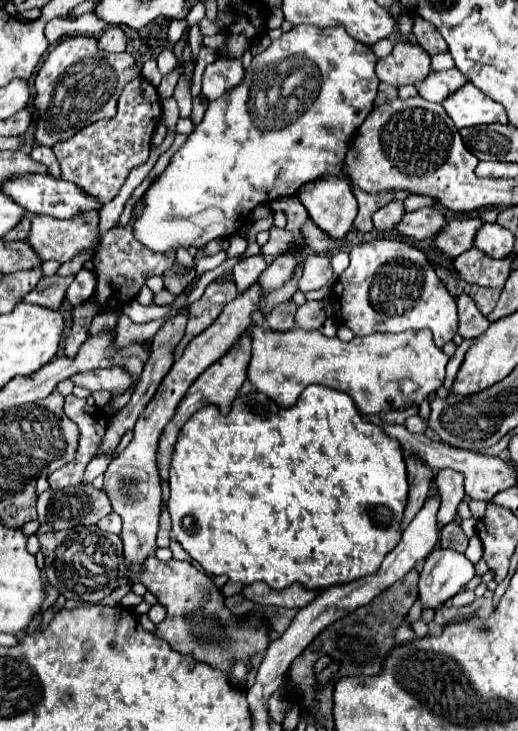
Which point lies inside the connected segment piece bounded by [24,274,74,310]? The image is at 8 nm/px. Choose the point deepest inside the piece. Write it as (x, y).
(51, 291)

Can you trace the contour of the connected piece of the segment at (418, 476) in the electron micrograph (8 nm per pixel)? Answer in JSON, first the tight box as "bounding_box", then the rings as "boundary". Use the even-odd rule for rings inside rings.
{"bounding_box":[400,456,434,530],"boundary":[[[416,456],[406,458],[406,472],[408,472],[410,492],[408,492],[408,504],[404,510],[404,522],[400,524],[402,526],[400,530],[406,530],[406,526],[416,516],[416,512],[424,506],[424,502],[430,494],[430,484],[432,484],[432,476],[434,476],[434,472],[426,464],[422,464]]]}

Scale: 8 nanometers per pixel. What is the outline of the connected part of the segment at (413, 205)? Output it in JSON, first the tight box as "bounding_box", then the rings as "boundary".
{"bounding_box":[404,194,436,212],"boundary":[[[411,194],[404,200],[406,212],[412,212],[423,207],[432,206],[434,204],[436,204],[436,200],[433,198],[417,194]]]}

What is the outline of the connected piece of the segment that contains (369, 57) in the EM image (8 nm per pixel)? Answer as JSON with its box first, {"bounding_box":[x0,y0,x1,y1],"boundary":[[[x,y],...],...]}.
{"bounding_box":[134,24,378,252],"boundary":[[[298,24],[294,26],[292,30],[284,32],[278,40],[272,40],[272,44],[254,56],[250,68],[246,70],[246,76],[244,80],[230,88],[224,96],[220,96],[218,100],[210,102],[208,108],[206,108],[206,114],[204,114],[204,120],[194,128],[194,132],[188,136],[188,142],[172,156],[168,168],[158,176],[158,180],[148,188],[148,192],[144,194],[144,210],[140,214],[140,218],[136,220],[134,224],[134,234],[136,238],[148,246],[150,250],[156,250],[156,252],[166,252],[170,248],[180,248],[180,246],[202,246],[214,238],[220,238],[220,236],[232,236],[236,234],[242,224],[246,220],[242,220],[244,216],[248,216],[258,204],[264,204],[264,202],[272,202],[276,198],[282,198],[282,196],[290,196],[290,194],[296,194],[298,188],[306,182],[312,182],[316,178],[322,178],[324,174],[338,174],[342,162],[344,162],[344,154],[348,150],[348,138],[354,134],[354,130],[364,122],[364,118],[370,114],[372,110],[372,102],[376,98],[376,90],[378,90],[378,76],[374,72],[376,68],[376,56],[372,52],[370,46],[366,44],[360,44],[356,42],[352,36],[346,34],[344,28],[316,28],[316,26],[310,26],[310,24]]]}

